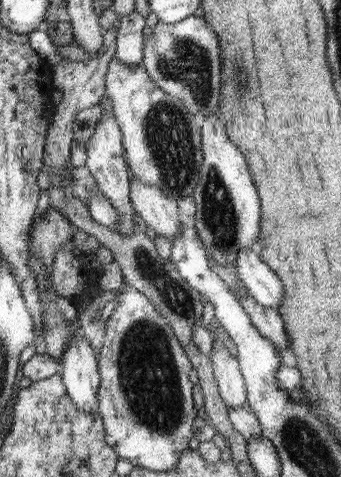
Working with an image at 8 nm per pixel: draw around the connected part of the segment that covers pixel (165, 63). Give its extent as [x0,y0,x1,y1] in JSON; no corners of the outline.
[142,16,220,116]

